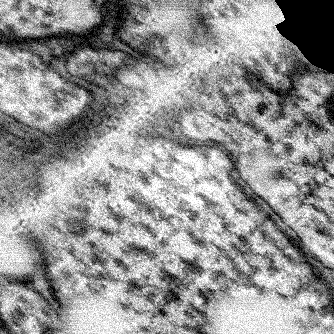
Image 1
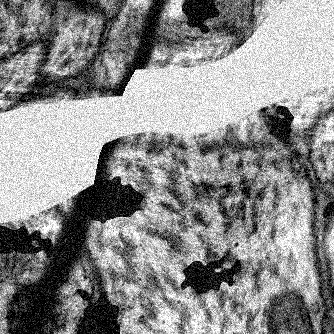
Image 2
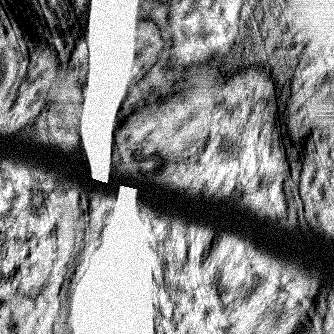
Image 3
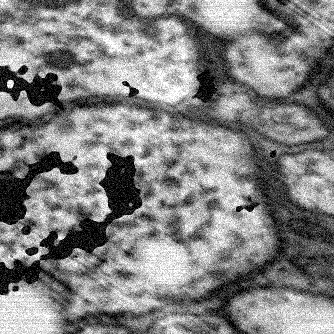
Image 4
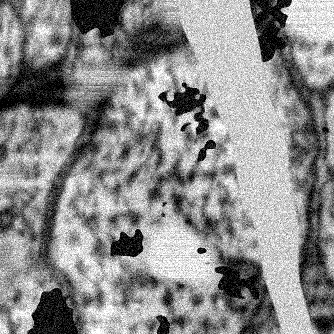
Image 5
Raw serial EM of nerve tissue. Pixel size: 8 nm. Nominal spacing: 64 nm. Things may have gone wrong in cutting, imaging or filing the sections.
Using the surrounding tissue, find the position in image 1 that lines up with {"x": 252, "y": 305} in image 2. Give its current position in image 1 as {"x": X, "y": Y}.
{"x": 182, "y": 322}

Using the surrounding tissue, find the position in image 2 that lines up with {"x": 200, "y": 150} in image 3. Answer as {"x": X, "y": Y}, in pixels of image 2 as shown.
{"x": 177, "y": 146}

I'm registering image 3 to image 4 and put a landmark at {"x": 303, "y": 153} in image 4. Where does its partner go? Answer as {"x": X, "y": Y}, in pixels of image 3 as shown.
{"x": 171, "y": 35}

